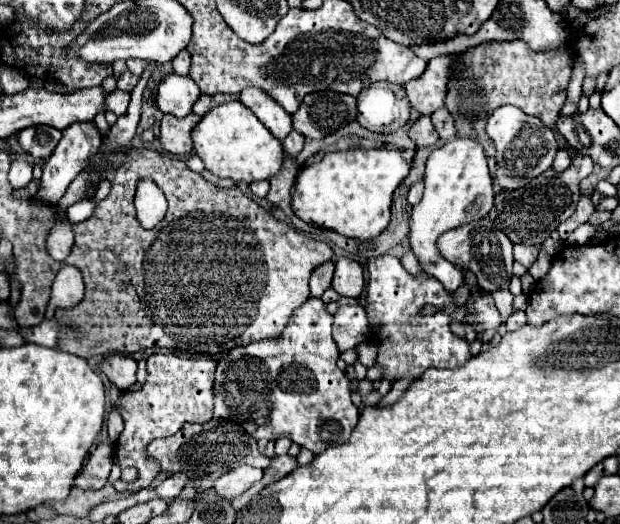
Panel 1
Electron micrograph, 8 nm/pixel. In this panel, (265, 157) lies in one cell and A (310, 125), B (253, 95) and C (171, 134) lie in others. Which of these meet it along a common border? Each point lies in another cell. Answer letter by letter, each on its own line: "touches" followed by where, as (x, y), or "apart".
A: apart
B: touches (259, 120)
C: touches (191, 133)

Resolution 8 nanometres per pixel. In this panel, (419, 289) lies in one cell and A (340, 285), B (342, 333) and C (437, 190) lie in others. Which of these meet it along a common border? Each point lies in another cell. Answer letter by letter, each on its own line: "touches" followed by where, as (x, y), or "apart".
A: touches (365, 275)
B: touches (368, 321)
C: touches (432, 276)

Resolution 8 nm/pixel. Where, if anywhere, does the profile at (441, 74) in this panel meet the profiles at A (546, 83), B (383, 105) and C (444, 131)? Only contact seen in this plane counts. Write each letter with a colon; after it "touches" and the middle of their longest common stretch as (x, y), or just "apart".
A: touches (448, 78)
B: touches (407, 98)
C: touches (436, 110)

